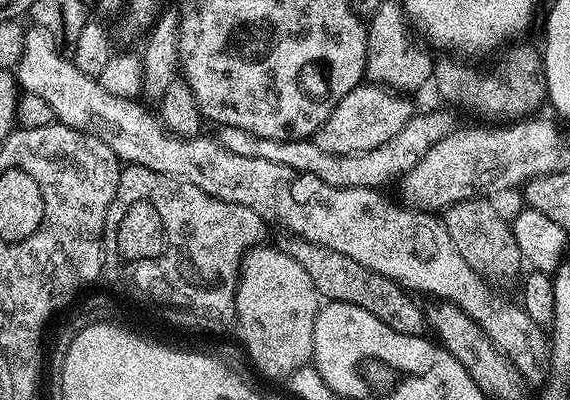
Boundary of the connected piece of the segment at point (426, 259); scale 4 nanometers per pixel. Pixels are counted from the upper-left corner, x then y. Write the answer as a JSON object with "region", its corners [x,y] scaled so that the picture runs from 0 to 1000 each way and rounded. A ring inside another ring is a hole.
{"region":[[[58,63],[46,68],[46,90],[42,93],[42,133],[35,143],[32,165],[28,170],[28,205],[44,233],[63,233],[63,243],[74,245],[77,253],[84,253],[84,263],[91,263],[91,283],[96,300],[112,310],[116,318],[125,318],[135,328],[146,328],[154,333],[161,343],[168,343],[175,353],[182,353],[182,363],[189,363],[189,373],[196,373],[196,383],[204,383],[204,393],[216,410],[232,418],[251,418],[253,423],[267,423],[274,433],[288,433],[289,438],[300,438],[311,448],[321,448],[326,458],[344,463],[344,473],[358,473],[358,483],[365,483],[365,493],[379,493],[386,503],[400,503],[402,508],[412,508],[414,513],[428,513],[428,523],[442,523],[442,533],[449,533],[458,543],[461,558],[468,563],[479,563],[482,558],[488,568],[496,568],[502,575],[500,585],[509,593],[521,593],[525,598],[539,598],[547,603],[554,613],[568,613],[575,623],[582,623],[589,633],[604,633],[609,643],[618,643],[632,663],[642,665],[646,675],[658,678],[663,685],[670,685],[674,693],[688,695],[712,728],[719,733],[732,733],[730,728],[749,728],[751,735],[761,738],[763,750],[781,753],[784,758],[802,758],[807,775],[814,783],[821,783],[821,793],[828,793],[828,803],[835,803],[842,813],[842,823],[849,823],[849,833],[856,833],[856,843],[863,855],[872,863],[895,900],[905,913],[905,923],[916,938],[918,948],[925,953],[935,953],[935,948],[949,950],[954,938],[954,910],[961,898],[961,838],[960,830],[947,815],[940,813],[933,803],[933,793],[926,793],[926,783],[907,758],[893,758],[881,738],[872,738],[861,713],[851,695],[839,685],[835,673],[828,673],[826,663],[821,663],[819,653],[814,653],[812,643],[807,643],[805,625],[800,623],[793,608],[793,595],[782,580],[781,563],[774,545],[767,535],[751,528],[732,528],[726,518],[714,518],[704,505],[682,498],[677,488],[668,488],[668,475],[653,468],[584,468],[575,463],[568,453],[561,453],[561,443],[547,443],[546,438],[533,438],[528,433],[518,433],[512,423],[504,418],[488,418],[484,403],[456,403],[456,393],[421,393],[416,383],[400,383],[400,373],[393,373],[393,363],[382,358],[381,345],[368,343],[360,348],[360,335],[349,333],[340,340],[339,348],[312,348],[307,338],[300,338],[289,318],[284,315],[275,285],[268,275],[254,278],[247,268],[247,255],[242,248],[219,248],[218,243],[196,243],[196,233],[189,233],[186,223],[172,210],[170,195],[161,188],[149,188],[140,183],[133,173],[128,145],[118,143],[116,148],[109,138],[107,125],[98,123],[98,110],[91,83],[84,83],[74,68],[61,68]]]}

